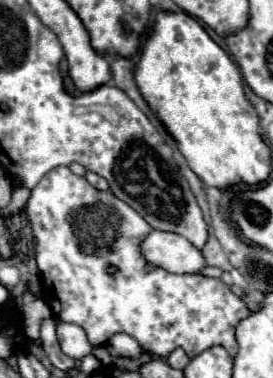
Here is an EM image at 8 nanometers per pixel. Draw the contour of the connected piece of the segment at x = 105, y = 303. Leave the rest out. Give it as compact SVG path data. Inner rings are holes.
M57 166L47 172L31 190L25 212L35 236L35 260L45 282L43 296L51 304L55 304L51 308L57 322L73 322L81 326L93 346L105 344L115 332L125 332L133 336L143 350L161 358L171 354L175 348L183 348L191 358L213 346L223 346L231 356L237 354L235 326L239 320L251 314L245 302L237 298L219 278L205 278L201 274L145 272L147 260L141 256L139 244L153 228L129 204L115 198L111 192L93 188L85 178L75 176L67 166ZM103 204L113 210L111 216L107 216L105 212L95 212L101 210ZM111 218L115 218L115 226L111 228L111 232L107 232L107 220ZM107 264L117 266L119 272L115 276L107 274Z

